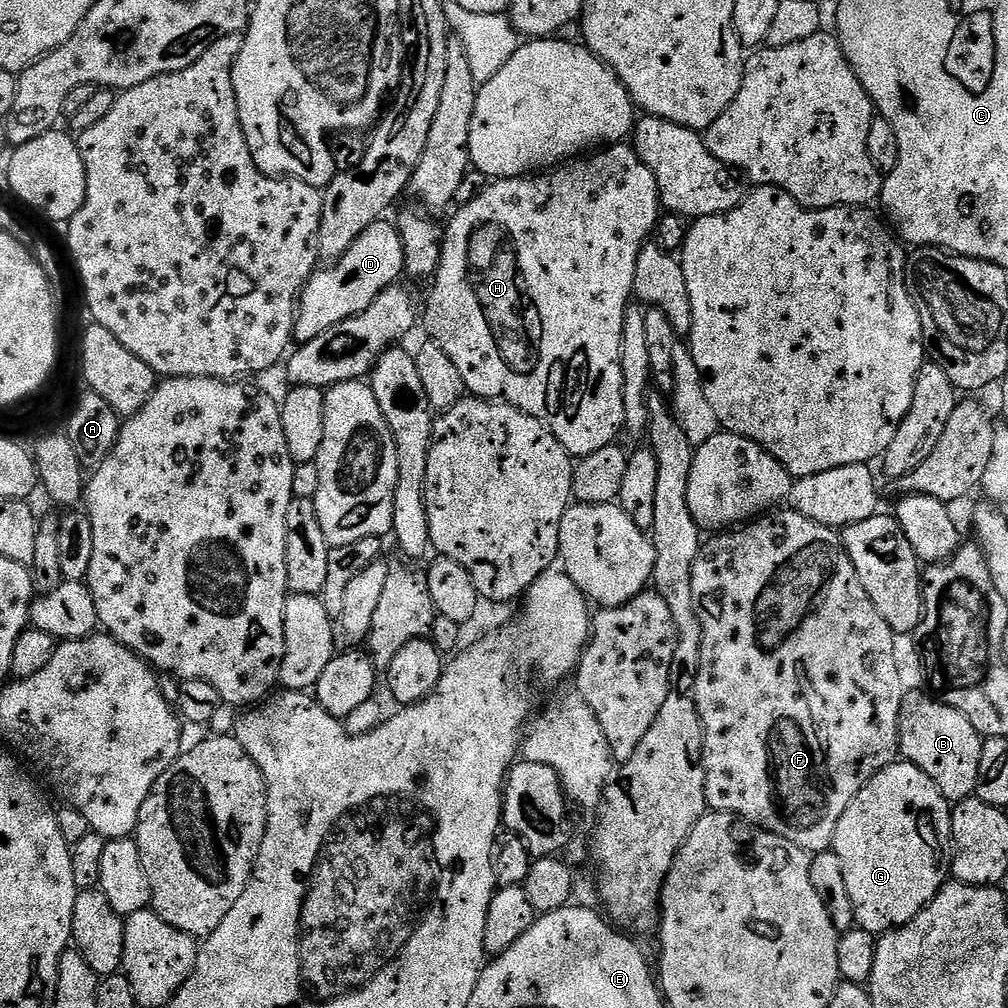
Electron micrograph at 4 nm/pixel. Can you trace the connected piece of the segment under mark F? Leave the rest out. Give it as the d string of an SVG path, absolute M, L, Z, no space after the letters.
M772 510L743 526L721 531L713 540L705 539L694 562L692 585L694 602L702 626L700 669L694 678L694 695L700 721L704 727L704 789L708 807L713 812L741 816L767 832L794 842L809 854L827 852L838 826L838 818L852 799L876 772L897 759L900 747L900 711L904 690L894 662L894 640L897 633L886 626L886 618L878 614L878 606L870 602L870 594L862 586L854 566L844 549L843 539L833 529L791 510Z

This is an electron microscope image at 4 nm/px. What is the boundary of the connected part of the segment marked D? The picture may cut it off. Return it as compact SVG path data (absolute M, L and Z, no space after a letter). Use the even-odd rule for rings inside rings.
M388 218L375 220L358 234L354 246L350 246L342 258L313 272L300 293L295 339L300 342L313 340L318 338L318 334L326 334L330 326L338 326L338 322L362 314L372 305L374 298L382 294L382 290L397 283L404 275L402 238L395 223Z

